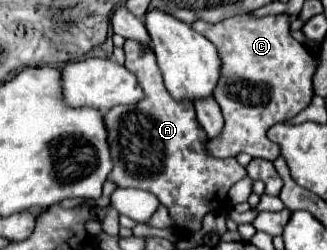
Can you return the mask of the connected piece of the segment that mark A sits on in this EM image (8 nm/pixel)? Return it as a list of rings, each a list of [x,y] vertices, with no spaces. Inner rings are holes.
[[[126,40],[124,52],[124,66],[138,76],[146,98],[132,108],[116,106],[104,114],[110,154],[114,160],[114,170],[108,178],[120,188],[140,188],[152,192],[158,202],[168,208],[178,228],[194,234],[202,228],[204,214],[224,210],[228,190],[246,176],[246,168],[238,164],[236,158],[216,160],[206,154],[204,144],[208,138],[196,122],[192,102],[176,102],[168,90],[164,90],[162,74],[150,46]]]

